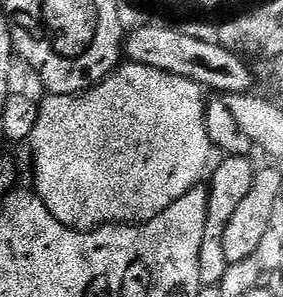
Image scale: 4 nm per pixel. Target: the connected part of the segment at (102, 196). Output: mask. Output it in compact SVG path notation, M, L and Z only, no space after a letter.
M130 62L124 63L102 84L82 94L76 96L48 95L38 105L35 128L29 139L31 160L35 163L34 195L38 196L40 203L51 213L51 217L58 224L64 224L66 228L90 230L98 228L100 225L137 225L140 222L151 220L154 216L165 211L173 202L177 202L192 187L198 185L208 171L207 148L209 149L209 141L204 120L205 99L203 100L203 95L205 95L204 89L193 81L183 77L170 76L169 73L159 72L157 69L146 68L143 65Z

